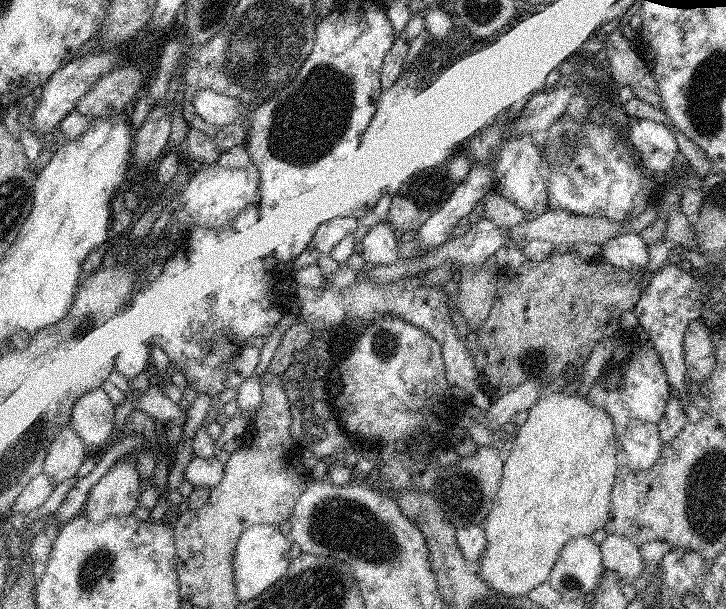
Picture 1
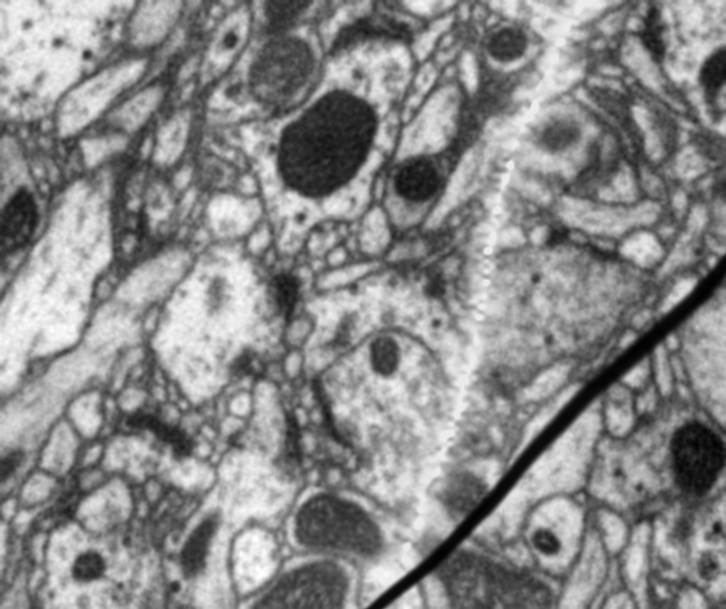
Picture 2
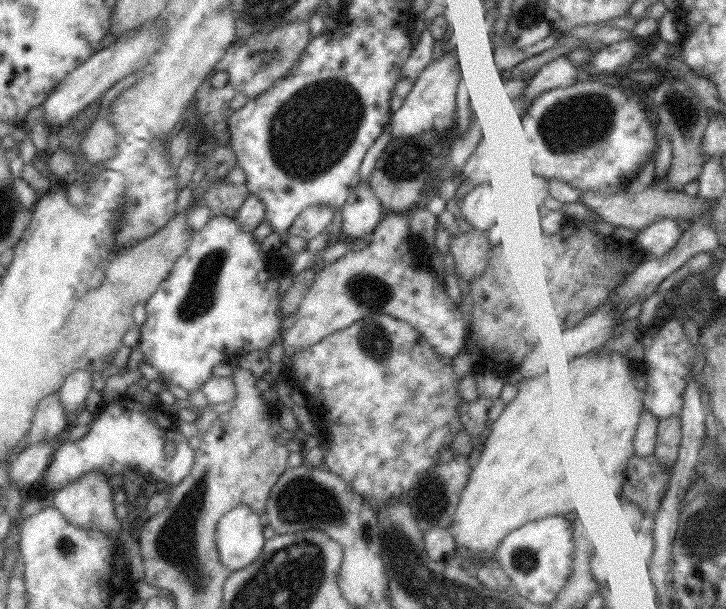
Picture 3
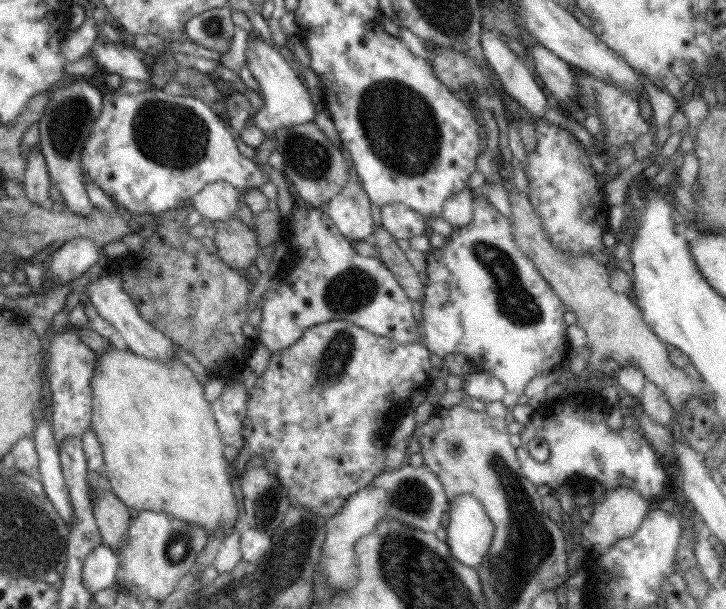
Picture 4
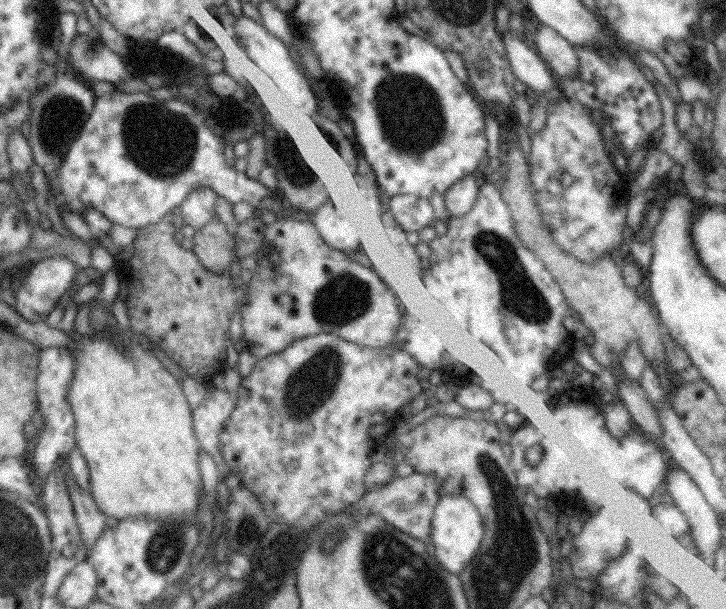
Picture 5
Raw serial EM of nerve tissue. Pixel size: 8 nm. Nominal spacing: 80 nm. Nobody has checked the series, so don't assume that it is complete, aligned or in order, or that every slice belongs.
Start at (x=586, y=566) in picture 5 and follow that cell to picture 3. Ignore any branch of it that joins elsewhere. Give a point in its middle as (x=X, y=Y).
(x=90, y=502)

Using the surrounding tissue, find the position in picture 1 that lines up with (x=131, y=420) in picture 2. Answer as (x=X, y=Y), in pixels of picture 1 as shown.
(x=139, y=418)

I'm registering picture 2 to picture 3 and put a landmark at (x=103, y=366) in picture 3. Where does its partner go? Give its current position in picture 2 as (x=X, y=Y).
(x=118, y=380)

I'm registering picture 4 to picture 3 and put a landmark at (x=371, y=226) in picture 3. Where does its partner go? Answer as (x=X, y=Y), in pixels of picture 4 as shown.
(x=342, y=227)

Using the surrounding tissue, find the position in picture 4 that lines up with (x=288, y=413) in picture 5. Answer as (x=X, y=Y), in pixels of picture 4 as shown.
(x=302, y=400)

